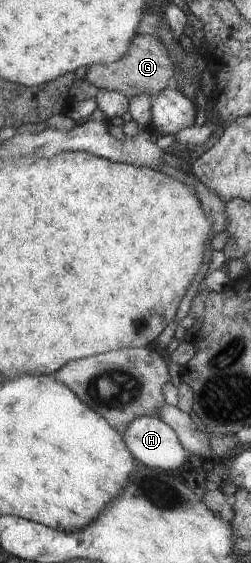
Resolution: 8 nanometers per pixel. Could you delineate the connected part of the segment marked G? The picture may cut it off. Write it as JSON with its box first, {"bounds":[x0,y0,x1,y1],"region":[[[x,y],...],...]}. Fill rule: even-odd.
{"bounds":[85,34,175,100],"region":[[[155,34],[137,35],[121,60],[109,64],[91,65],[88,67],[85,79],[99,89],[121,91],[131,100],[137,94],[143,93],[157,96],[161,91],[171,87],[175,68],[173,58],[161,42],[161,38],[157,38]]]}

